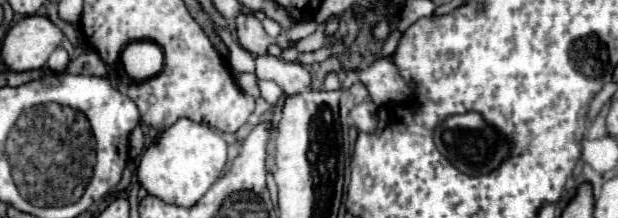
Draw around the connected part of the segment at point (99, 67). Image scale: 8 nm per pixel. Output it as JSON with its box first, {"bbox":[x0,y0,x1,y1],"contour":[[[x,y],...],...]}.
{"bbox":[65,52,107,76],"contour":[[[85,52],[83,56],[79,56],[79,60],[71,62],[65,72],[87,74],[87,76],[107,76],[107,66],[101,62],[101,58],[95,52]]]}

